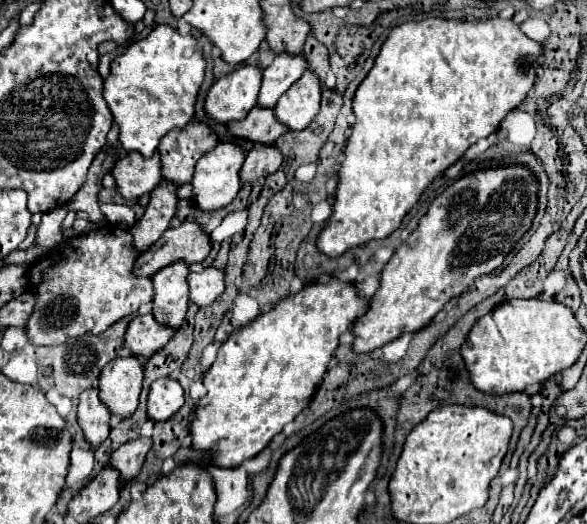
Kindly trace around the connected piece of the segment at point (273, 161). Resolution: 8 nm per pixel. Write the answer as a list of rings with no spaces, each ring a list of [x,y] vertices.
[[[254,145],[244,159],[244,167],[240,169],[240,181],[244,183],[252,183],[258,177],[266,177],[272,171],[276,171],[276,167],[282,165],[282,155],[280,151],[266,147],[266,145]]]

